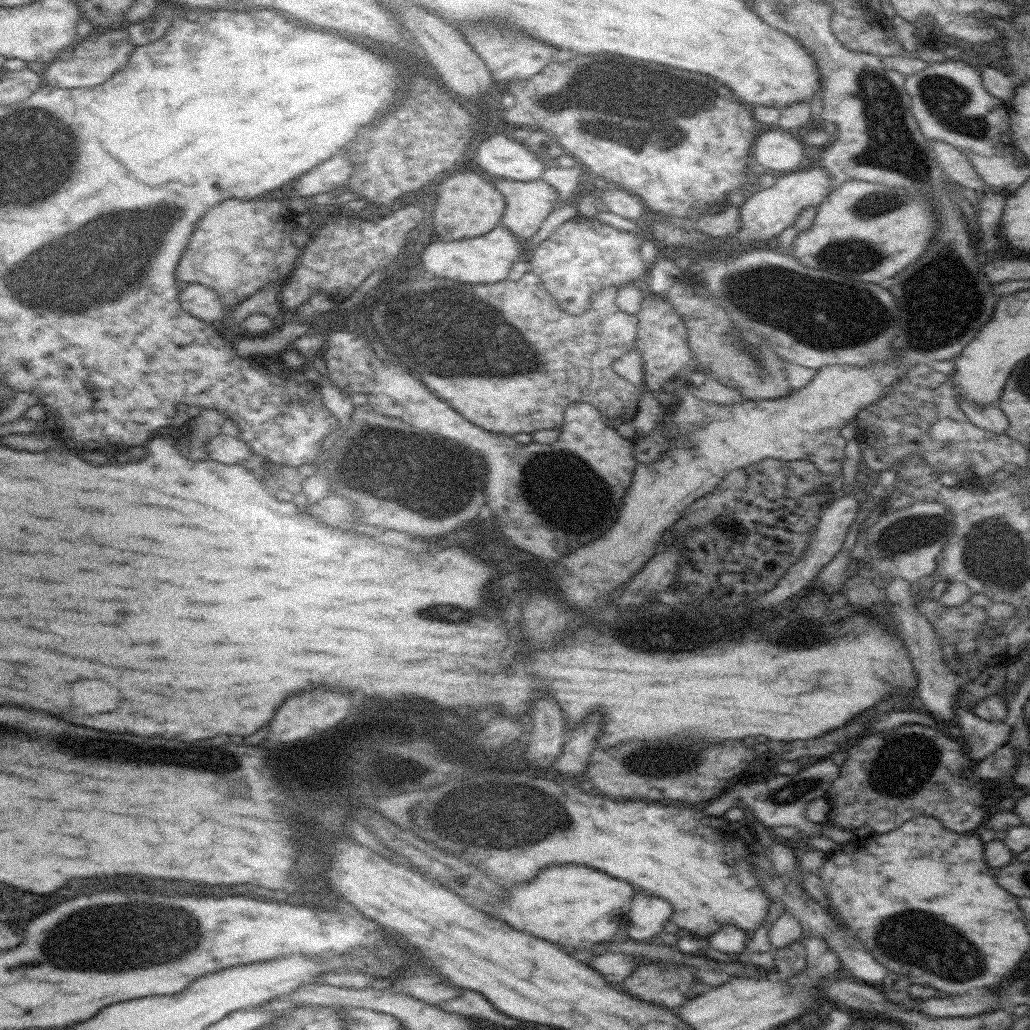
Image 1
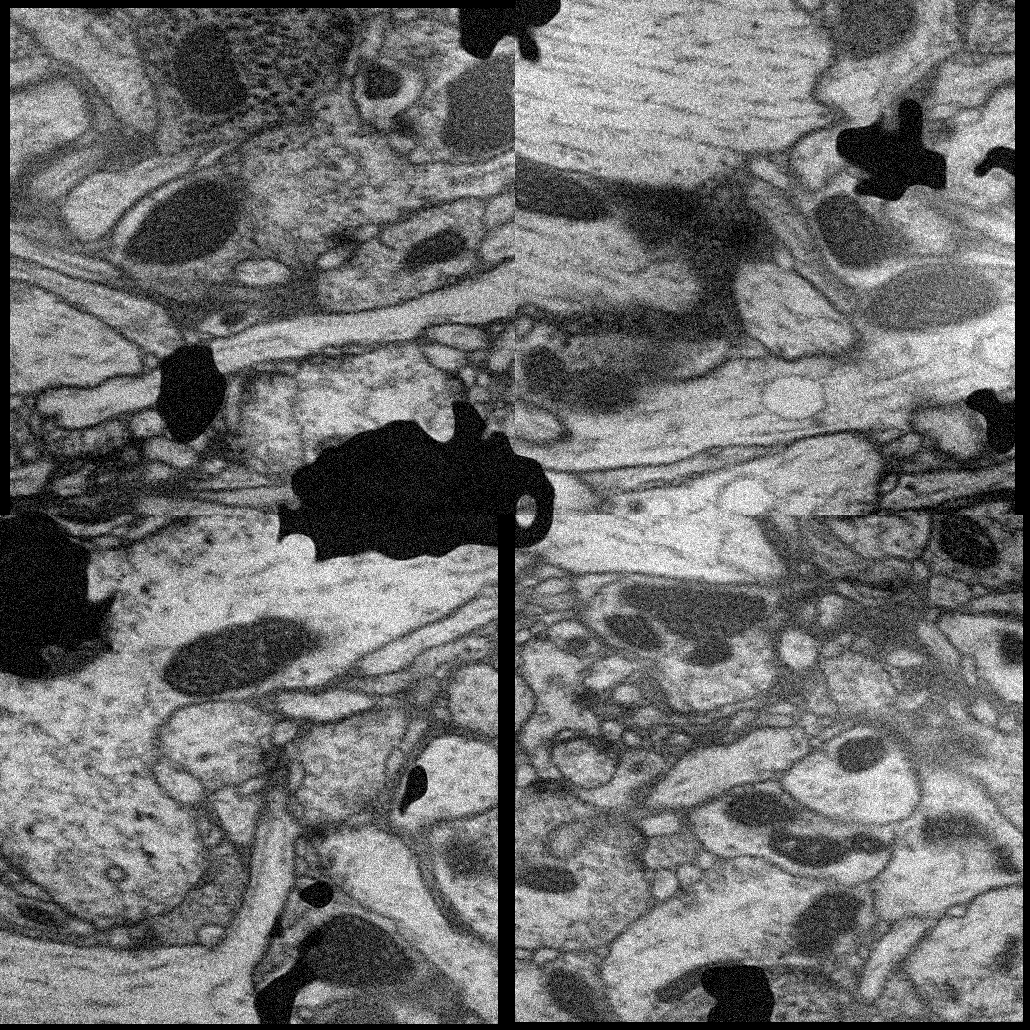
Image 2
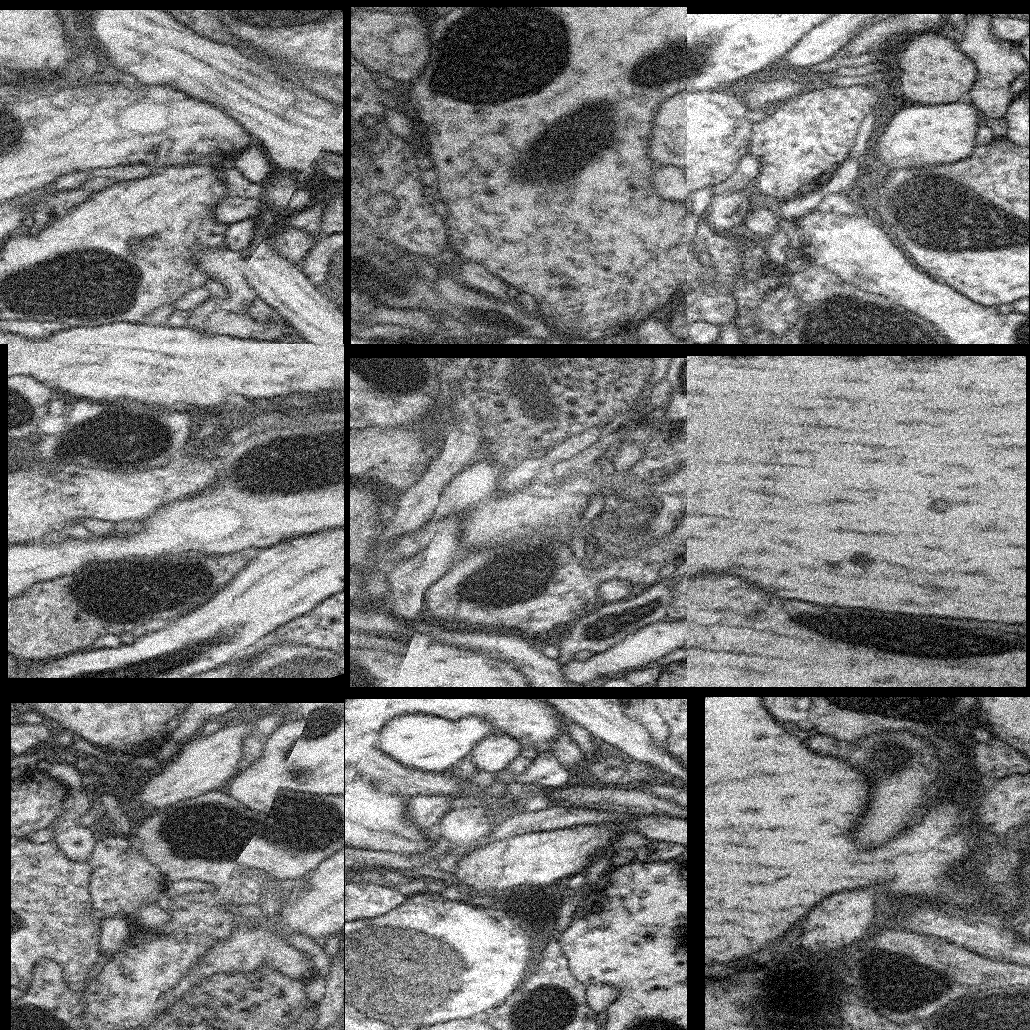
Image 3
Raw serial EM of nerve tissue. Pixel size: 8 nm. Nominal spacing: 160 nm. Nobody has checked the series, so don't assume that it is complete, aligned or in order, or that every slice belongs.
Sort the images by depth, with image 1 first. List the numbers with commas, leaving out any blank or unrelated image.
1, 3, 2

